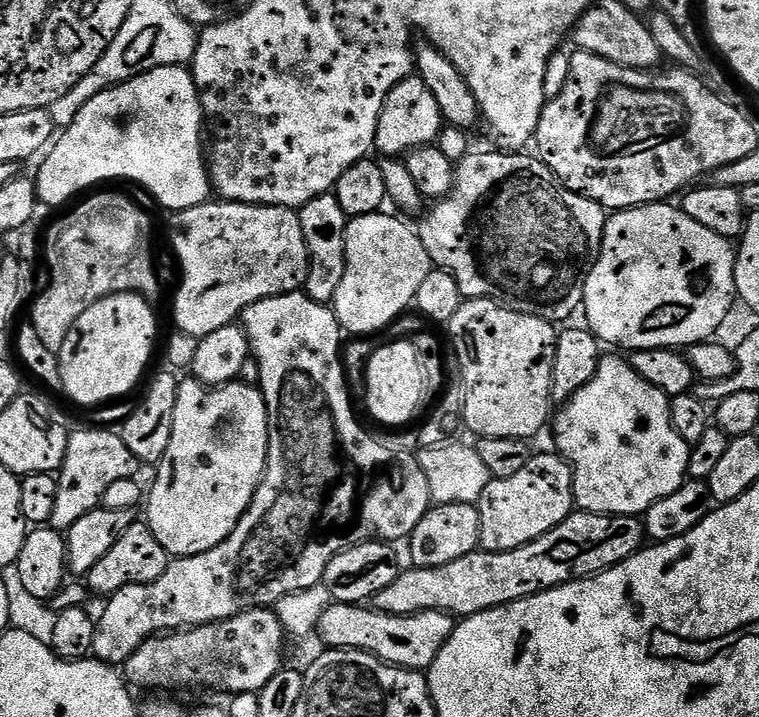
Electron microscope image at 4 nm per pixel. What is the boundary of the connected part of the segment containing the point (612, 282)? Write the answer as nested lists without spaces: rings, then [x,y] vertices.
[[[668,202],[644,204],[640,208],[613,211],[607,217],[600,252],[586,278],[582,305],[587,327],[605,345],[617,344],[627,350],[687,350],[693,344],[711,341],[715,337],[712,335],[723,326],[732,303],[737,303],[734,278],[737,249],[733,241],[694,222],[683,207],[672,206]]]

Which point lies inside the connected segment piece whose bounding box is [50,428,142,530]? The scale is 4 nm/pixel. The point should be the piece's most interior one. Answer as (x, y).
(95, 458)

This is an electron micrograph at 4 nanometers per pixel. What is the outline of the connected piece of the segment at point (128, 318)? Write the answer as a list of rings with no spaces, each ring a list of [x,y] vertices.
[[[123,292],[117,296],[107,296],[98,301],[66,334],[66,342],[58,353],[62,376],[63,395],[69,396],[76,404],[104,404],[107,400],[116,400],[124,396],[140,380],[148,359],[152,356],[152,347],[156,344],[156,312],[151,303],[135,292]]]

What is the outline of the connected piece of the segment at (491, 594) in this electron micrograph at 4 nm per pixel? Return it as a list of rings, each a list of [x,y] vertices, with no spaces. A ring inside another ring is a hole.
[[[573,511],[571,516],[567,516],[562,523],[554,530],[550,530],[542,538],[538,538],[534,542],[530,542],[526,546],[522,546],[518,550],[506,550],[505,552],[485,552],[477,550],[466,554],[466,558],[458,558],[455,562],[446,562],[446,566],[438,566],[437,568],[418,568],[408,566],[401,571],[398,578],[394,578],[394,582],[390,582],[390,586],[386,586],[386,590],[382,590],[374,598],[375,611],[385,612],[386,614],[394,614],[395,616],[409,616],[410,614],[418,614],[419,612],[446,612],[453,618],[463,618],[465,616],[473,616],[474,614],[482,614],[491,608],[500,608],[504,604],[509,604],[515,600],[521,600],[527,596],[533,596],[539,592],[545,592],[551,588],[557,588],[563,584],[570,584],[573,580],[586,580],[589,576],[596,576],[599,572],[606,571],[616,564],[622,563],[626,558],[630,558],[635,552],[645,547],[646,533],[644,531],[644,522],[638,516],[603,516],[602,514],[594,514],[593,512]]]

